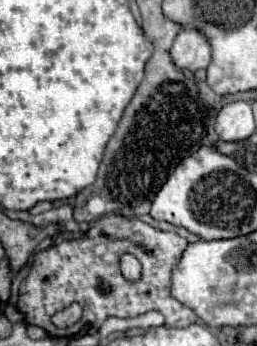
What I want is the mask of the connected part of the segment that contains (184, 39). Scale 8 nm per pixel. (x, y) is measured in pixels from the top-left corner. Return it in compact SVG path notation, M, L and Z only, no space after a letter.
M183 28L171 48L171 58L181 70L199 70L207 68L211 62L211 44L209 38L197 28Z

